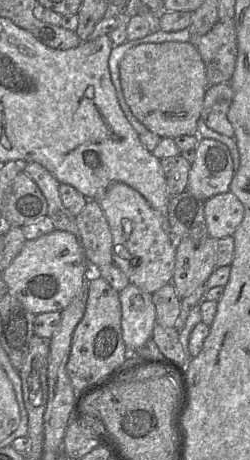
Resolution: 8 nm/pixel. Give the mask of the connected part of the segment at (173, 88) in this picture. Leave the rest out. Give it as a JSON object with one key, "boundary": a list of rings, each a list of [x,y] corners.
{"boundary":[[[192,41],[142,43],[129,49],[119,65],[120,82],[126,103],[132,114],[150,132],[163,137],[175,138],[183,135],[197,135],[197,123],[207,90],[205,63]]]}

